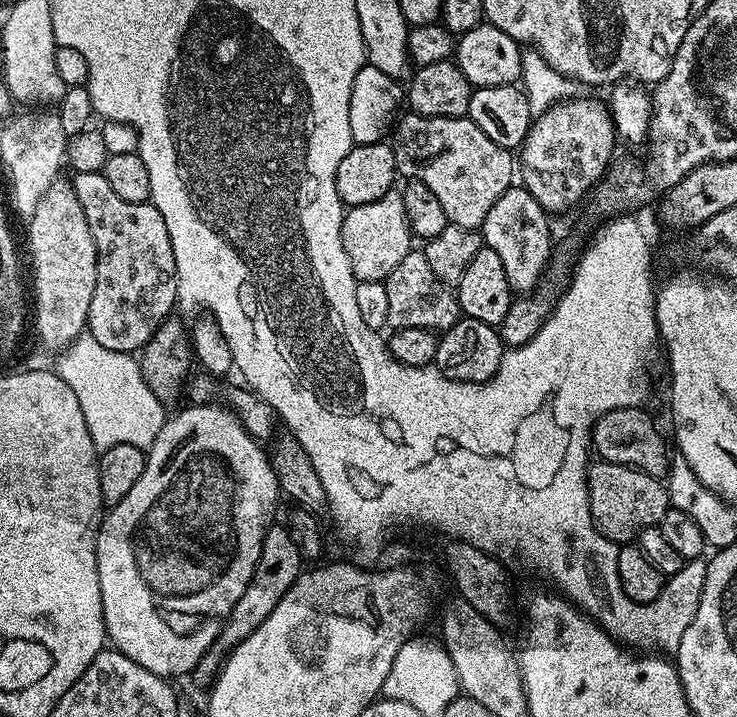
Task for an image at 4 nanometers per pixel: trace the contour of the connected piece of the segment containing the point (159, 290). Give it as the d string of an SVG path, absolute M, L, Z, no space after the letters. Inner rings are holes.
M78 172L71 177L71 181L78 202L82 202L86 222L90 222L90 234L94 234L96 247L96 281L94 298L90 298L87 335L98 338L98 343L106 346L106 350L139 353L160 329L160 325L173 315L177 307L174 246L170 246L166 222L162 220L162 214L151 202L147 204L125 202L110 186L110 182L106 182L103 172Z

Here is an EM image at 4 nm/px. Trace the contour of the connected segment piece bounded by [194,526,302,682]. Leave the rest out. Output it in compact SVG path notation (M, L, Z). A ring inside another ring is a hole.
M273 526L268 530L268 536L262 542L262 554L258 558L258 566L242 594L242 598L234 606L234 610L224 622L224 628L218 638L212 643L212 651L207 652L198 662L194 676L195 679L211 681L220 670L222 657L237 648L266 618L270 618L270 610L278 606L278 602L294 586L297 576L302 571L302 561L298 550L292 541L292 533L287 527Z

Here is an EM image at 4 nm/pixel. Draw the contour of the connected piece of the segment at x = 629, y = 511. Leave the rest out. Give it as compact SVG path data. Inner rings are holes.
M601 459L589 463L588 497L596 529L618 546L635 541L642 530L657 527L670 507L667 487L659 479L628 465L612 465Z

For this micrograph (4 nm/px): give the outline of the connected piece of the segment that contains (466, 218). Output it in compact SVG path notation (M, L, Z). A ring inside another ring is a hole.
M407 115L397 119L390 136L397 173L430 186L442 210L446 210L449 224L483 229L490 206L502 198L505 190L513 187L513 153L498 146L498 142L490 142L490 138L486 138L486 134L482 134L467 116L430 118Z

